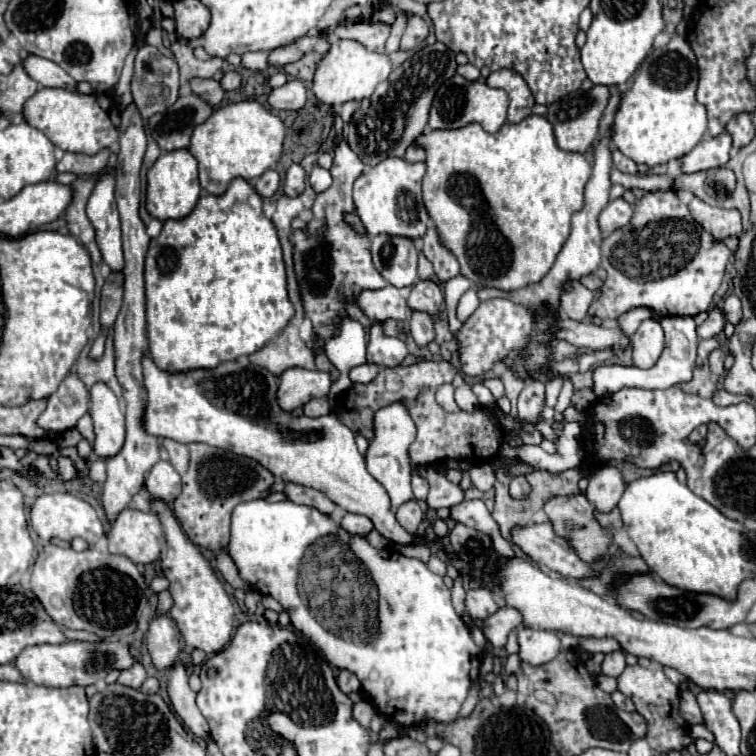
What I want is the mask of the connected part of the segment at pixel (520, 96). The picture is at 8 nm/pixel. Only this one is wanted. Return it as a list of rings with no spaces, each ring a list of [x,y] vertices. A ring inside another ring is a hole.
[[[515,69],[493,71],[487,77],[487,85],[489,87],[499,87],[499,89],[507,91],[507,95],[511,99],[509,115],[507,115],[509,123],[519,123],[519,121],[523,121],[525,117],[531,115],[531,109],[535,105],[533,93],[529,91],[525,79]]]

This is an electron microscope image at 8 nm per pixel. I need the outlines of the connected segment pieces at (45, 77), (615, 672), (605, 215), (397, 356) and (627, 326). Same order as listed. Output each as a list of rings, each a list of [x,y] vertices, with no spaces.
[[[27,55],[23,61],[23,69],[25,73],[35,79],[41,87],[63,87],[63,89],[77,89],[77,81],[73,81],[73,77],[61,69],[57,63],[37,57],[37,55]]]
[[[615,651],[615,653],[605,655],[605,661],[603,661],[603,665],[601,665],[601,673],[611,675],[611,677],[619,677],[625,667],[627,667],[627,665],[625,665],[625,653]]]
[[[613,199],[607,203],[607,207],[599,215],[599,227],[603,233],[613,233],[621,227],[625,227],[633,217],[633,207],[625,199]]]
[[[371,323],[367,341],[367,363],[377,367],[397,367],[407,355],[407,345],[401,339],[387,337],[381,323]]]
[[[637,307],[637,309],[631,309],[631,311],[623,313],[621,317],[617,317],[617,325],[621,325],[621,333],[625,333],[625,337],[631,337],[641,322],[650,317],[651,311],[649,309]]]

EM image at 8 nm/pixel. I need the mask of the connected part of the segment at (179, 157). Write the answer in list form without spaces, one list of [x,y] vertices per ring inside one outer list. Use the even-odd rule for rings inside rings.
[[[175,149],[163,153],[147,173],[147,211],[161,219],[181,219],[189,215],[199,201],[201,187],[197,179],[197,159],[189,153],[189,149]]]

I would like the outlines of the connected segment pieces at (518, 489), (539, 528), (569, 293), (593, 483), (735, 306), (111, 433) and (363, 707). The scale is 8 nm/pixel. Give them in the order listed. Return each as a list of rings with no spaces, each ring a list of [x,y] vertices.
[[[523,475],[513,477],[513,479],[511,479],[509,493],[511,493],[513,499],[525,499],[525,497],[529,497],[529,493],[531,493],[531,485],[529,485],[529,481],[527,481]]]
[[[551,523],[513,527],[511,541],[537,565],[549,567],[565,577],[581,579],[595,575],[595,569],[589,563],[583,563],[565,539],[555,535]]]
[[[567,281],[561,293],[561,311],[569,319],[583,321],[587,317],[587,309],[593,303],[593,291],[585,289],[579,281]]]
[[[607,465],[607,467],[601,467],[593,473],[585,495],[595,505],[597,511],[609,513],[617,507],[623,491],[625,491],[623,475],[619,473],[619,469]]]
[[[729,295],[723,303],[723,313],[725,313],[725,319],[733,325],[737,325],[741,321],[741,301],[737,295]]]
[[[95,383],[91,389],[91,417],[95,425],[93,451],[103,459],[117,455],[125,443],[125,415],[105,383]]]
[[[363,699],[363,701],[359,701],[359,703],[353,705],[353,719],[355,719],[361,727],[369,729],[371,717],[373,717],[373,705],[371,705],[369,701]]]

